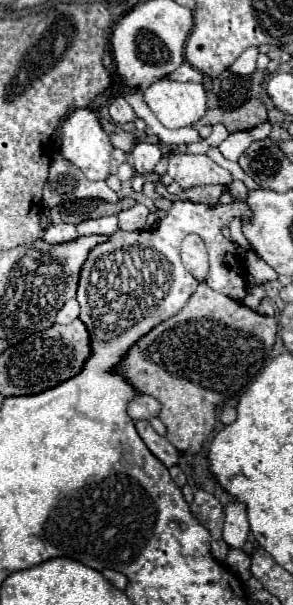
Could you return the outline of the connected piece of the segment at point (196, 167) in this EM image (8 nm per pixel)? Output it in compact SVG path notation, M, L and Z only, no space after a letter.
M174 154L166 172L182 188L194 188L202 184L230 184L232 174L220 168L206 154Z

